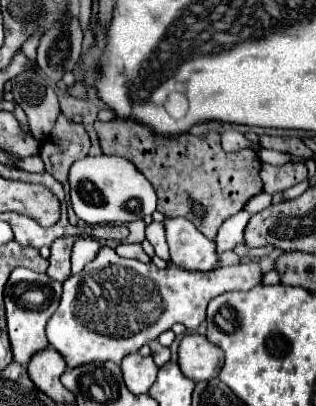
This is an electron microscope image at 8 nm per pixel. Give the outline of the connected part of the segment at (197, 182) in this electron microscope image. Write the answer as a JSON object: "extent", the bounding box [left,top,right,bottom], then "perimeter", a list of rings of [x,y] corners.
{"extent":[94,118,262,240],"perimeter":[[[114,118],[110,122],[96,120],[94,128],[98,132],[104,154],[110,154],[110,156],[114,154],[130,160],[152,182],[158,194],[158,212],[166,214],[168,218],[176,218],[176,216],[188,218],[208,240],[216,238],[220,224],[228,216],[240,212],[252,196],[262,192],[262,180],[258,176],[262,162],[258,154],[250,148],[238,150],[238,152],[224,152],[220,146],[218,132],[206,132],[204,136],[194,136],[190,132],[182,132],[178,136],[158,136],[144,124],[138,124],[136,120],[122,120],[122,118]]]}

